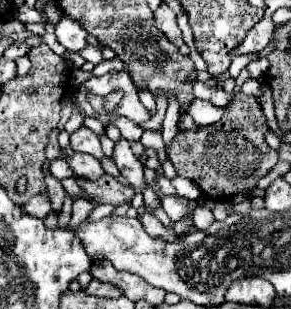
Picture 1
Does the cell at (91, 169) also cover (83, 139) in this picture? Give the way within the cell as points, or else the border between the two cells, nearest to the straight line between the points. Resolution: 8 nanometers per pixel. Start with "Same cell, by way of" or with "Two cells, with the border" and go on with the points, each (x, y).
Two cells, with the border (72, 152), (84, 152), (99, 159)

